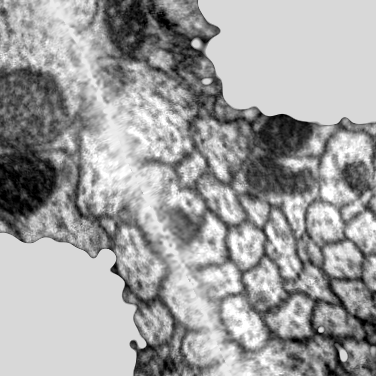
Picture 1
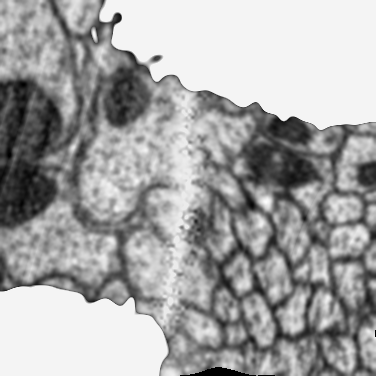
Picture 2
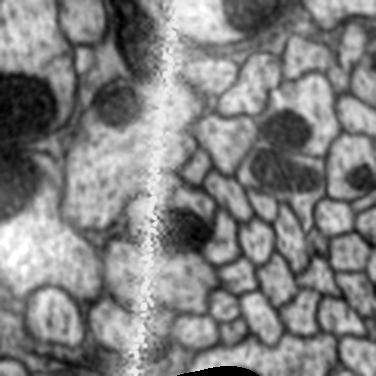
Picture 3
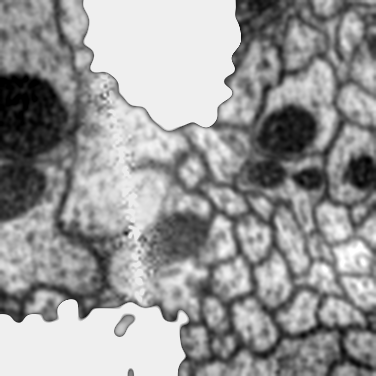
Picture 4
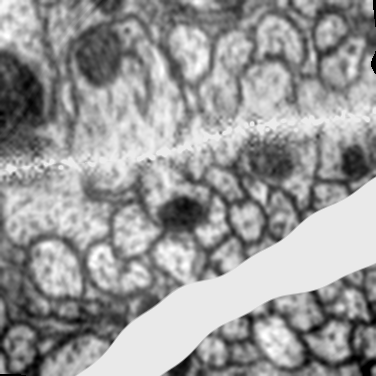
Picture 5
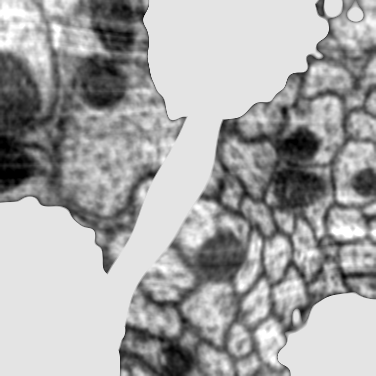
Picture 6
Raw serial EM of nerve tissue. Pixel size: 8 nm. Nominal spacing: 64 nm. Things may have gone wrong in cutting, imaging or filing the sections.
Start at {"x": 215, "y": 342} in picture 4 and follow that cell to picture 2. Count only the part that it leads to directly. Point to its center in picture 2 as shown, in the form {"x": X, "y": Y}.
{"x": 236, "y": 336}

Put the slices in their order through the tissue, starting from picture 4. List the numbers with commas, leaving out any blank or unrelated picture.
4, 1, 3, 6, 2, 5

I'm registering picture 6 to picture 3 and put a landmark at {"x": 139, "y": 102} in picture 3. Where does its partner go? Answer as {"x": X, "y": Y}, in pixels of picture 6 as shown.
{"x": 120, "y": 83}

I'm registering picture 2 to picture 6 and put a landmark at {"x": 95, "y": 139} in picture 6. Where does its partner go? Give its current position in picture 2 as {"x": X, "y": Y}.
{"x": 108, "y": 160}

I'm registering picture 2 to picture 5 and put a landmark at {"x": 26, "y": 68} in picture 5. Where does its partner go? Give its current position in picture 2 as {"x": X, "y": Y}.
{"x": 48, "y": 102}

